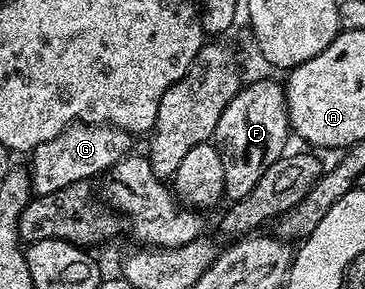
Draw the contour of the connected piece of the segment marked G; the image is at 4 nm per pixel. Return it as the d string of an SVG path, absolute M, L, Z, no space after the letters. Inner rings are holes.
M104 123L70 124L59 135L52 137L52 141L44 141L44 145L36 145L33 151L29 152L31 192L34 195L56 193L56 189L64 189L64 185L72 185L76 181L90 181L101 176L124 156L131 154L130 139L131 132L121 131L118 127Z

